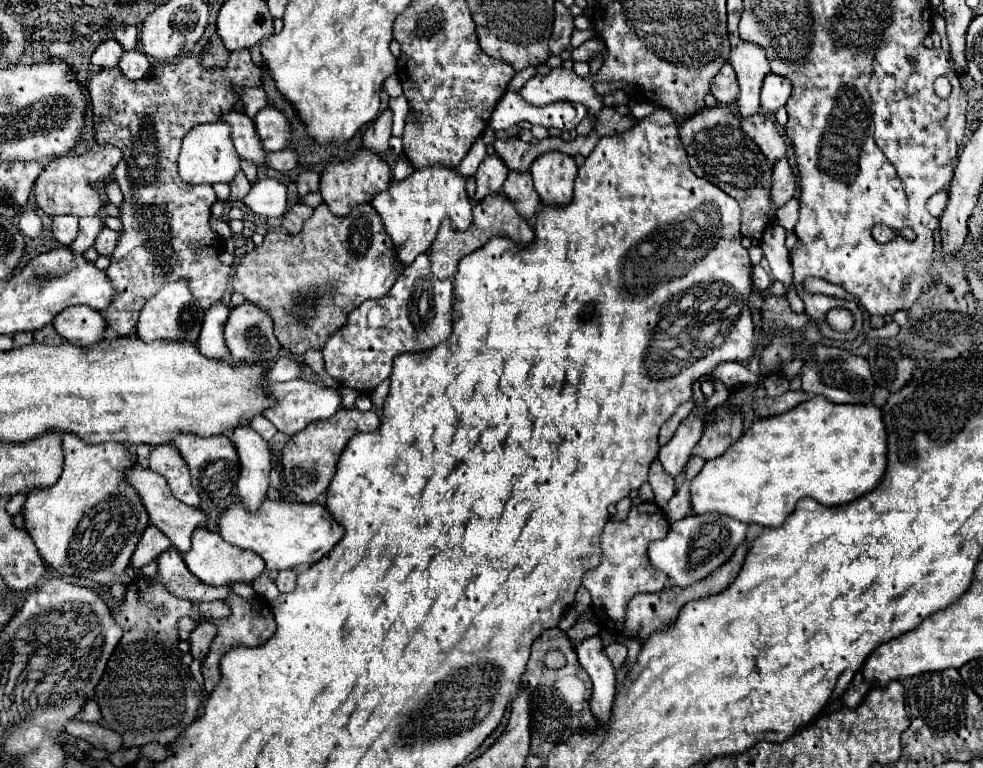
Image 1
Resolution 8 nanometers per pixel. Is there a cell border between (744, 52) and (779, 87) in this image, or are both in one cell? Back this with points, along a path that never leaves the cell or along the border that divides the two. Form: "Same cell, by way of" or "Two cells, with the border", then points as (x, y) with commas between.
Two cells, with the border (762, 112), (760, 106), (762, 82), (764, 81), (764, 78), (769, 73), (771, 73)

